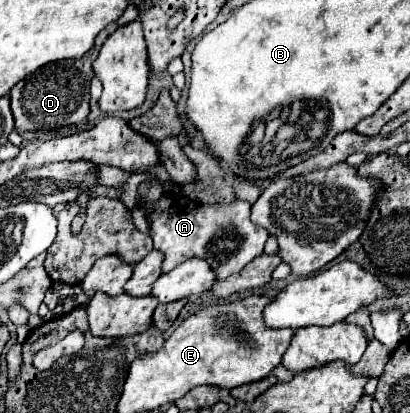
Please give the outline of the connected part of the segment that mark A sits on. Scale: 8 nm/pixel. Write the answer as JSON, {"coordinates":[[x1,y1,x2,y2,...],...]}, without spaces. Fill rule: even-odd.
{"coordinates":[[174,193,162,195,158,203,146,203,150,219,150,235,154,249,164,253,164,273,190,257,202,257,218,273,218,279,228,279,262,255,268,231,250,221,250,203,236,201,230,205,198,205]]}

